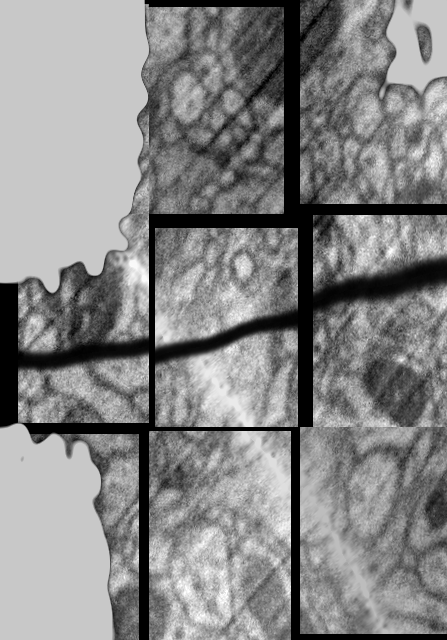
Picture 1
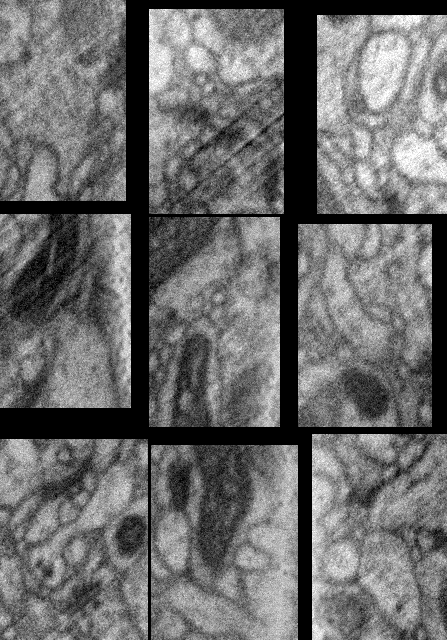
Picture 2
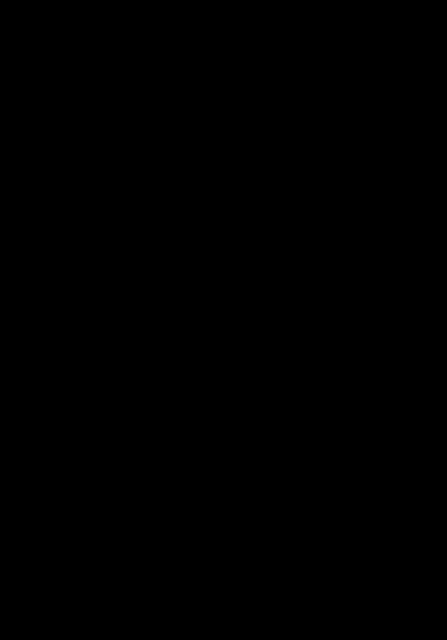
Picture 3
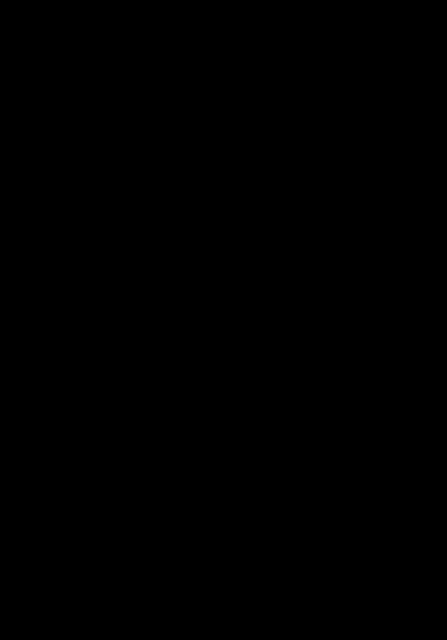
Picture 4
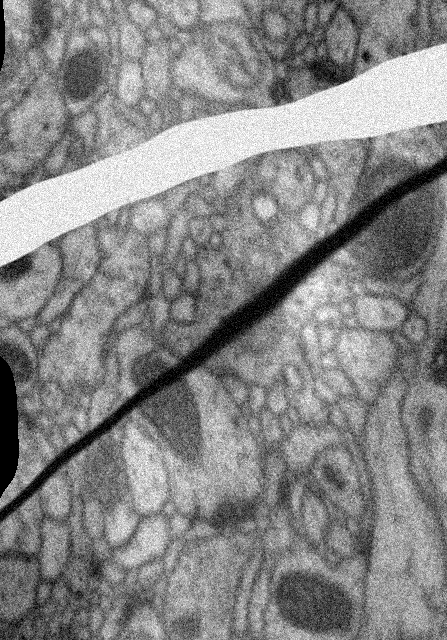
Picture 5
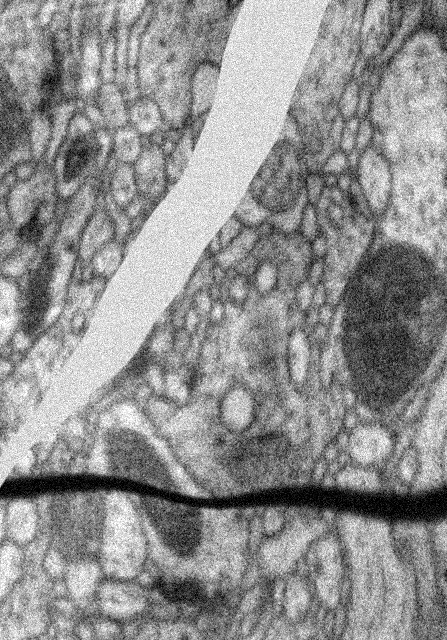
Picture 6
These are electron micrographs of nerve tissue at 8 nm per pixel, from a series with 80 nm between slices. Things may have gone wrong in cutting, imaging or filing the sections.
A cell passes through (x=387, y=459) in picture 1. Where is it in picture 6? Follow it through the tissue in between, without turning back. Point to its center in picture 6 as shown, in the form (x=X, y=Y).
(x=123, y=550)

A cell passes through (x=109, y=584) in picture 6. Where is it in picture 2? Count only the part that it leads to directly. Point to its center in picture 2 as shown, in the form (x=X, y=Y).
(x=418, y=158)

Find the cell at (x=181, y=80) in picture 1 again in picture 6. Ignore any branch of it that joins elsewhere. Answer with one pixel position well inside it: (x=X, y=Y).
(x=372, y=172)

